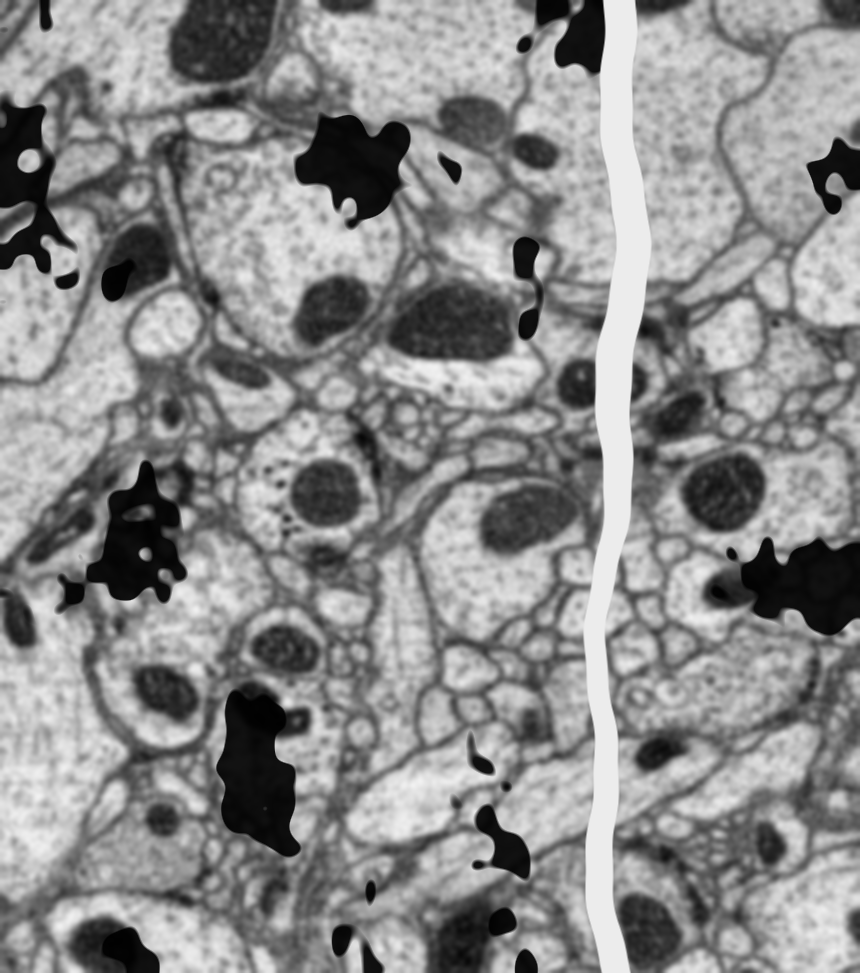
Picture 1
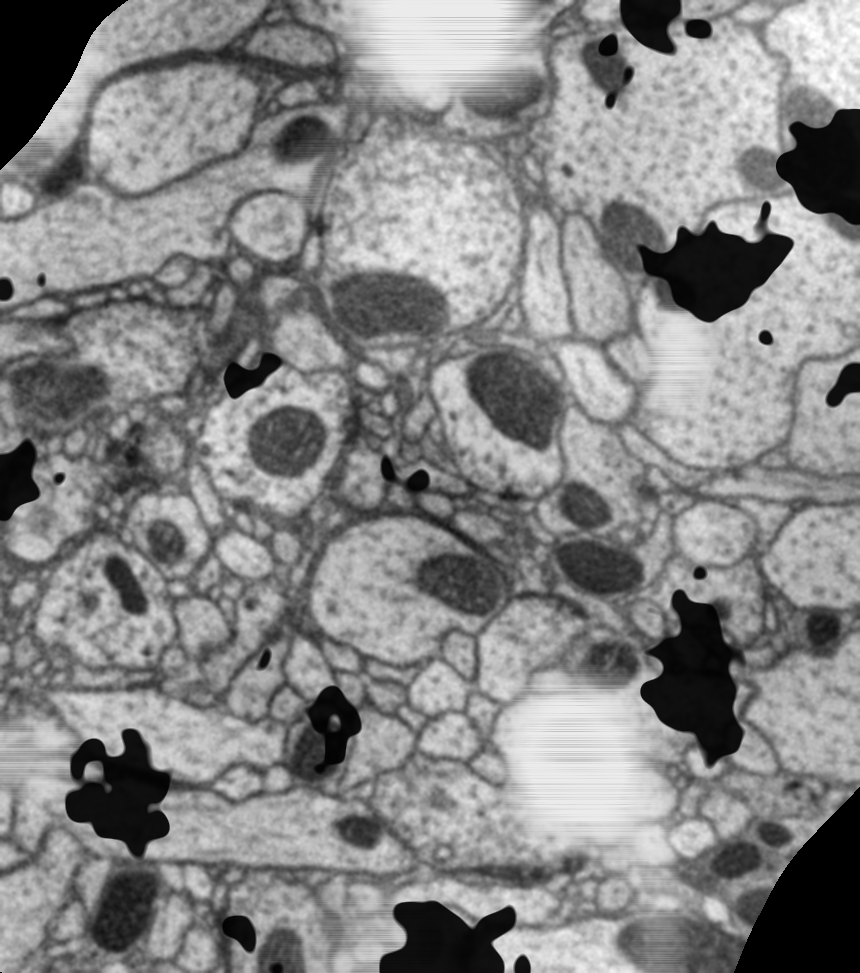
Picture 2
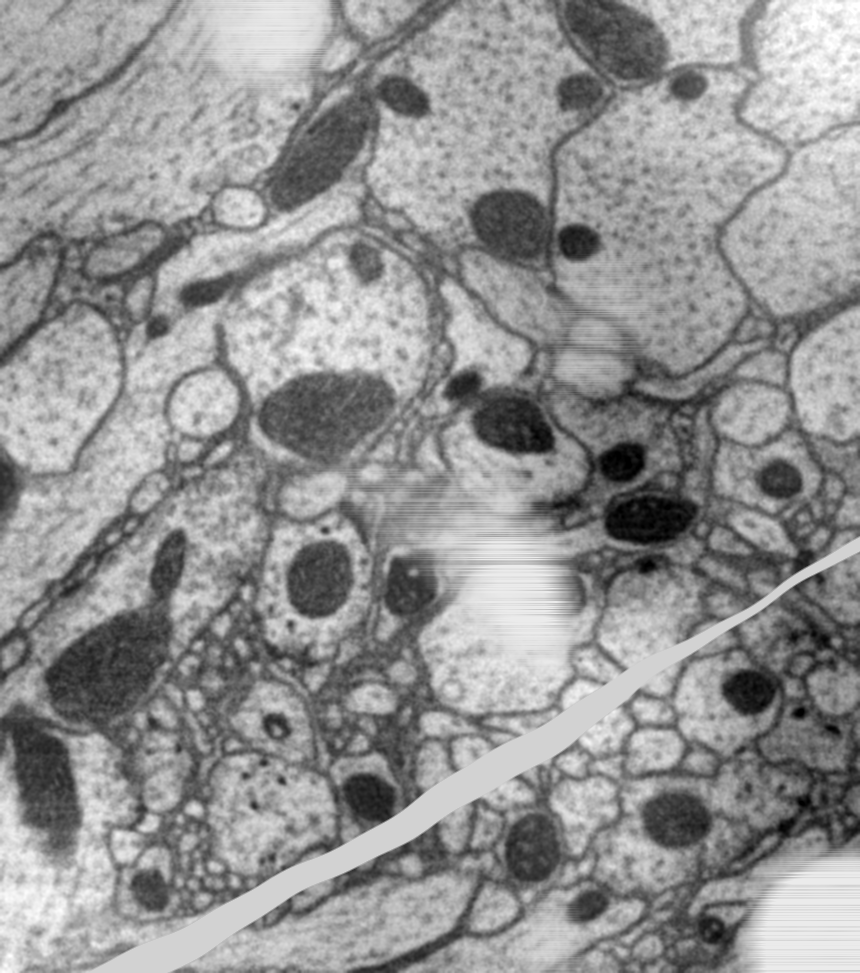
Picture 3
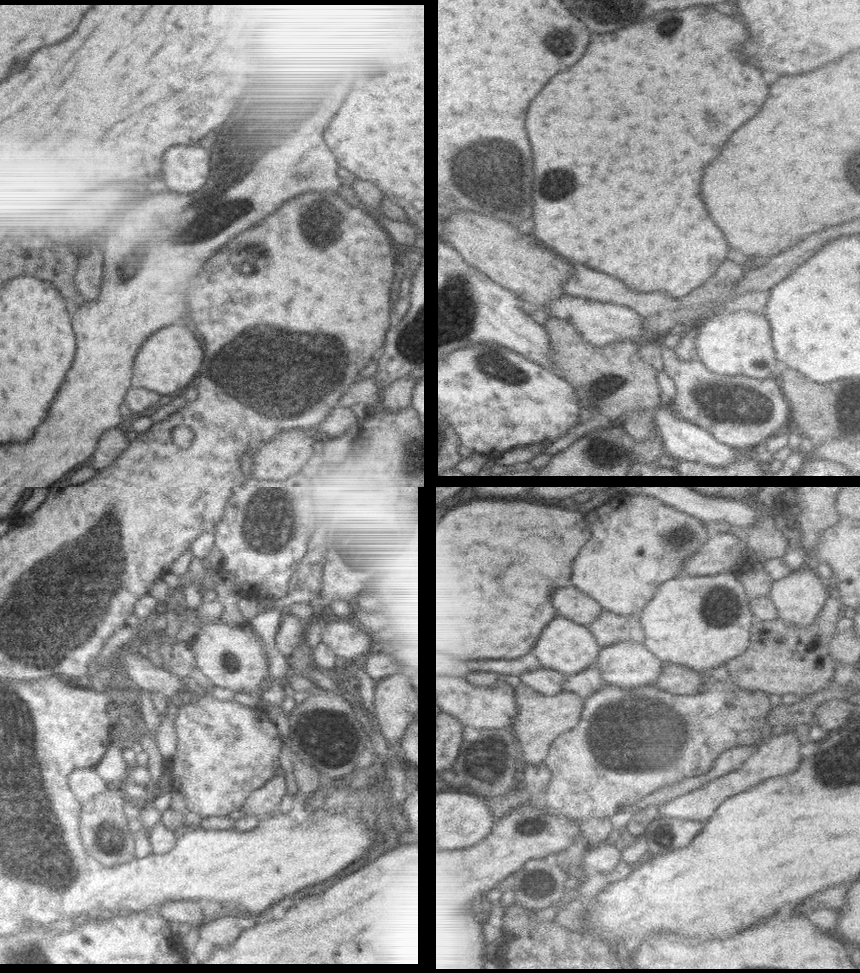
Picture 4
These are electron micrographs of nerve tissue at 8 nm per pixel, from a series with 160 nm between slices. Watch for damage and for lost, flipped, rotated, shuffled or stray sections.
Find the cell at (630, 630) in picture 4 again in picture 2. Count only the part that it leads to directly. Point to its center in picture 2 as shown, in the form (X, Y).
(482, 711)

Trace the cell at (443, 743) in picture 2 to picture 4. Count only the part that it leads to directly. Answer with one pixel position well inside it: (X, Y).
(625, 665)

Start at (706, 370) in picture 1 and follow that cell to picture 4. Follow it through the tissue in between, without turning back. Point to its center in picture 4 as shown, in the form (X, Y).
(732, 343)

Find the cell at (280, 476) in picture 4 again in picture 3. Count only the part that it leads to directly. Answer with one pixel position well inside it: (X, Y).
(305, 495)

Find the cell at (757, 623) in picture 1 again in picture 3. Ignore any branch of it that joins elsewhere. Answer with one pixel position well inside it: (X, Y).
(803, 736)

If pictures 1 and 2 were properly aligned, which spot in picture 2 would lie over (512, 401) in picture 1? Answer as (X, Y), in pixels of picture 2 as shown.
(503, 481)

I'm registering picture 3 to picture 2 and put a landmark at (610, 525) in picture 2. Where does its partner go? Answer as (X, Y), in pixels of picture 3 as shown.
(641, 476)

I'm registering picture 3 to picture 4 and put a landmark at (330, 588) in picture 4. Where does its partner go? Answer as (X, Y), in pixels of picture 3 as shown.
(380, 649)

